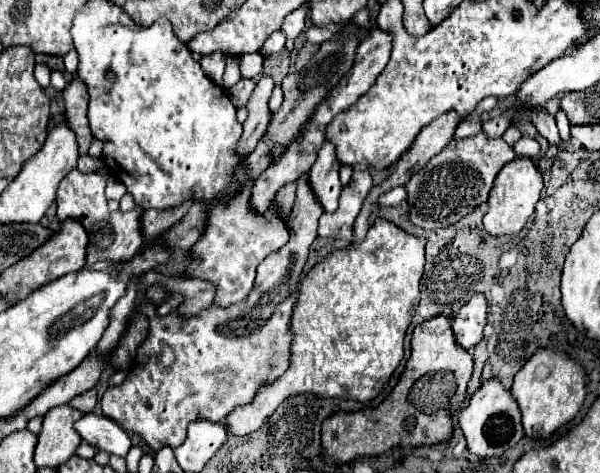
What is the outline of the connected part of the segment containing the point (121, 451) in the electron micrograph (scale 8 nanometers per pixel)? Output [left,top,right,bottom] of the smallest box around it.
[73,413,131,457]

